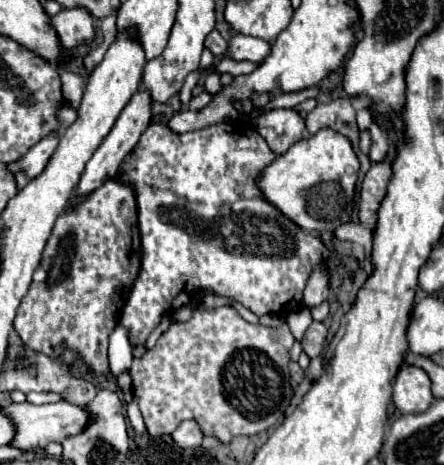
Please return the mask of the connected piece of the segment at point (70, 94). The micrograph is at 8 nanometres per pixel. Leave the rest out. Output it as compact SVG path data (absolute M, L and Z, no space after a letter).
M62 70L62 92L64 92L64 100L68 106L72 106L74 110L78 108L78 104L82 102L82 94L84 94L84 78L78 72L68 72Z

